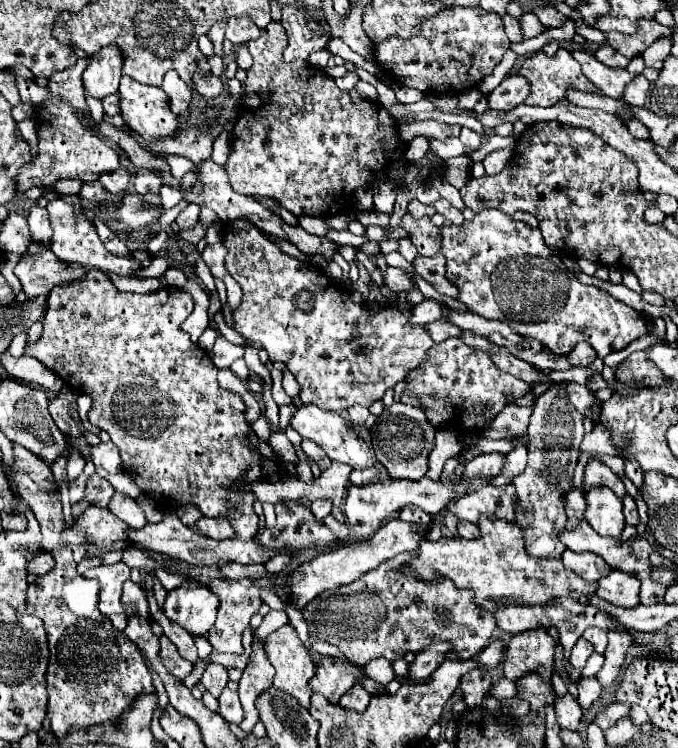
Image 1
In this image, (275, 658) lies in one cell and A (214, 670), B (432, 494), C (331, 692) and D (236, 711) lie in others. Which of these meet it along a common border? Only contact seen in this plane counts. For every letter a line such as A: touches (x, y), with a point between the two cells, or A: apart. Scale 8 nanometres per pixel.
A: apart
B: apart
C: touches (312, 677)
D: apart

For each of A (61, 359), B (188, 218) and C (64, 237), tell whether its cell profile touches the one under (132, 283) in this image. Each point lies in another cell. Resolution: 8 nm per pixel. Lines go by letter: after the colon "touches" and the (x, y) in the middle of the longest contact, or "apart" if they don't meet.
A: touches (117, 287)
B: apart
C: touches (122, 275)

